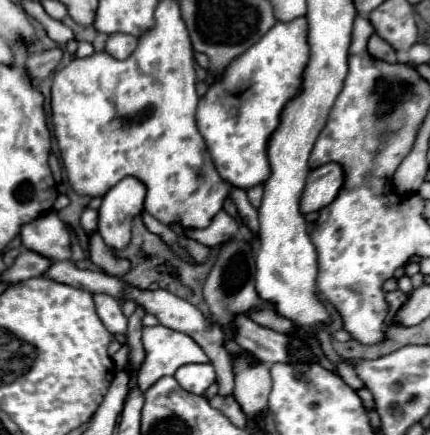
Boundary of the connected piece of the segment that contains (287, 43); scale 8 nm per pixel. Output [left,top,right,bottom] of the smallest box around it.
[197,17,309,189]

